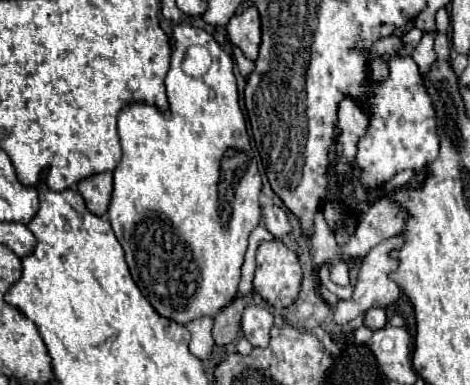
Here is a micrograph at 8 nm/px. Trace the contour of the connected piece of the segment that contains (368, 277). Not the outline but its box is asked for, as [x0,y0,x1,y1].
[333,237,403,325]

